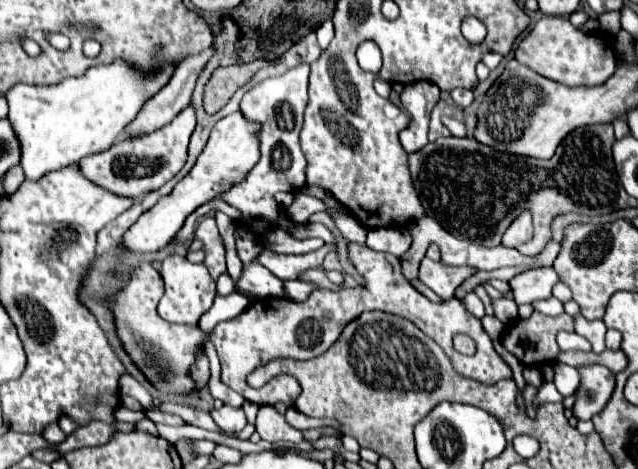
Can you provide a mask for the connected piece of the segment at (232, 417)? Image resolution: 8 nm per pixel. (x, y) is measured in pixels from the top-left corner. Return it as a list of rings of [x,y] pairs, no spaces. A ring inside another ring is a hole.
[[[221,406],[219,410],[211,412],[211,418],[215,420],[215,424],[223,430],[223,432],[239,432],[245,428],[247,420],[243,410],[239,408],[231,408],[231,406]]]

